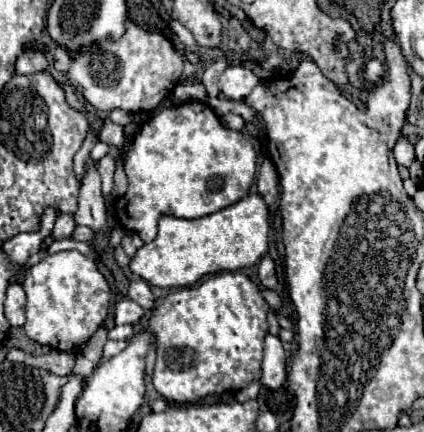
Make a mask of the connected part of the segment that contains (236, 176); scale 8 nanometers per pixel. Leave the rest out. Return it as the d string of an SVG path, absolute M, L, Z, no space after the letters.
M205 102L163 108L135 136L125 156L127 192L116 201L119 220L145 244L157 236L161 216L201 218L241 200L253 184L257 154L249 138L229 130Z

